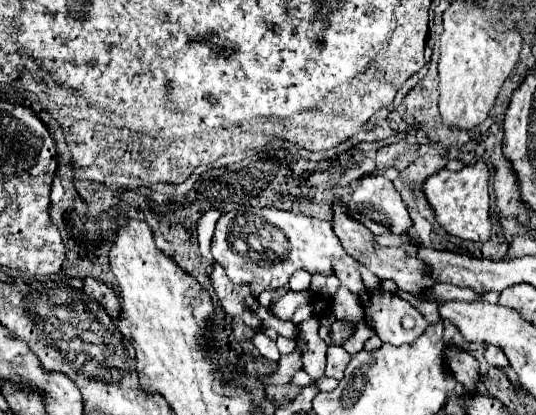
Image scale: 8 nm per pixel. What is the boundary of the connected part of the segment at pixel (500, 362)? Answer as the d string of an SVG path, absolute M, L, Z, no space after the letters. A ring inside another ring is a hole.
M488 345L488 347L486 347L486 361L488 361L490 365L502 367L502 369L508 367L508 359L506 359L504 351L502 351L500 347L496 347L496 345Z

